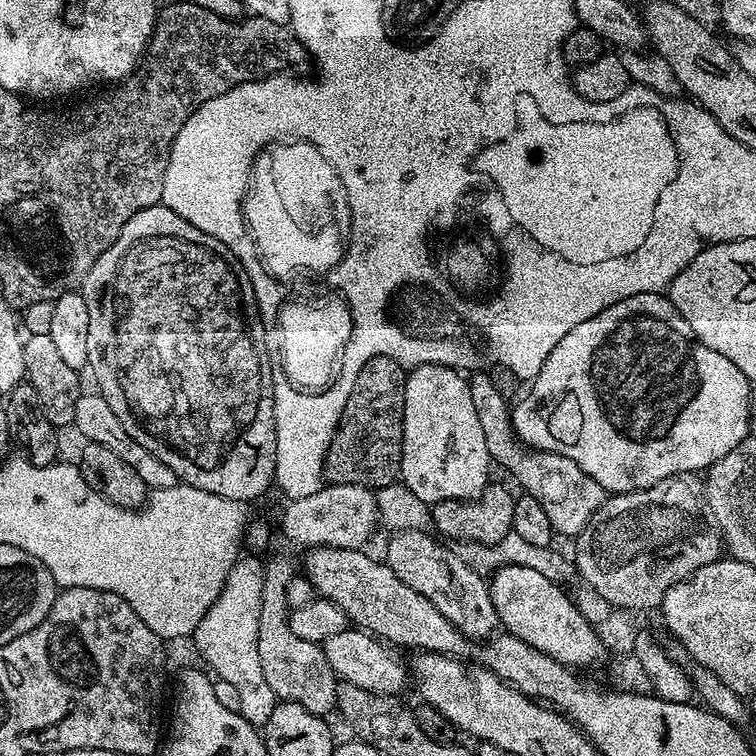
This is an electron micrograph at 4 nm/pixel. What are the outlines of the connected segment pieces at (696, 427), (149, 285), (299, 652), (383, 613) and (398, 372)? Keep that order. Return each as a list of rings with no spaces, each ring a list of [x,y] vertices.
[[[647,292],[646,294],[634,294],[622,302],[614,302],[602,314],[594,314],[594,318],[586,318],[586,322],[578,322],[554,350],[550,350],[550,358],[542,366],[542,370],[530,381],[528,393],[523,393],[524,400],[517,399],[511,409],[512,429],[516,431],[517,437],[527,447],[542,452],[557,452],[566,458],[573,460],[594,482],[598,482],[604,488],[605,493],[619,494],[622,492],[633,492],[636,488],[649,488],[654,482],[662,482],[662,478],[670,478],[679,472],[699,473],[712,467],[718,458],[730,454],[734,446],[738,446],[750,434],[750,421],[748,418],[748,402],[750,399],[750,382],[730,362],[730,358],[722,358],[722,354],[710,350],[710,346],[702,346],[698,338],[686,326],[682,314],[668,301],[667,295],[658,292]]]
[[[161,202],[146,210],[138,210],[118,234],[118,238],[109,244],[108,249],[90,266],[82,285],[82,295],[86,310],[90,310],[90,335],[87,338],[88,362],[90,372],[96,375],[95,387],[100,395],[110,402],[110,410],[118,414],[118,422],[126,426],[126,434],[138,442],[154,458],[166,462],[174,470],[177,481],[218,494],[227,500],[249,502],[256,500],[276,479],[276,419],[274,418],[274,390],[272,385],[273,365],[268,360],[268,351],[264,341],[264,321],[256,305],[254,286],[240,265],[240,256],[232,252],[218,238],[190,226],[186,218],[174,214]]]
[[[272,560],[264,564],[264,585],[262,586],[262,606],[260,607],[260,625],[258,626],[258,659],[262,662],[262,674],[266,674],[266,683],[274,690],[277,701],[289,700],[315,716],[327,717],[336,706],[337,676],[332,673],[330,662],[326,662],[321,645],[306,642],[306,638],[298,638],[288,625],[288,599],[286,586],[292,581],[294,569],[288,560]]]
[[[312,546],[307,549],[304,556],[304,579],[312,584],[312,591],[317,597],[334,602],[343,610],[349,621],[357,629],[363,630],[389,645],[401,644],[404,648],[411,650],[423,650],[425,652],[442,652],[445,654],[459,653],[462,637],[456,628],[448,620],[438,614],[438,610],[429,602],[425,596],[420,596],[394,570],[388,568],[387,563],[375,560],[367,556],[367,551],[359,548],[329,548],[327,546]]]
[[[389,356],[370,358],[358,370],[358,378],[354,378],[354,390],[350,390],[350,398],[346,398],[346,406],[340,415],[338,426],[332,435],[328,453],[324,459],[323,479],[328,484],[353,484],[369,490],[385,488],[400,480],[400,459],[402,458],[402,434],[404,433],[404,395],[406,394],[405,365]]]

